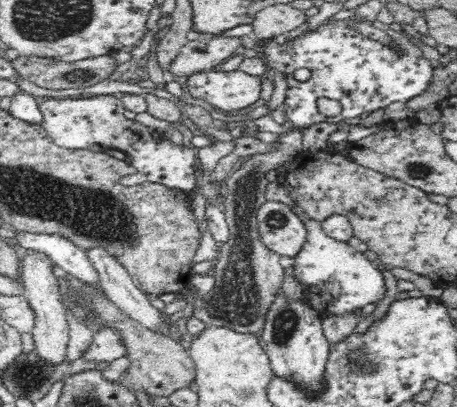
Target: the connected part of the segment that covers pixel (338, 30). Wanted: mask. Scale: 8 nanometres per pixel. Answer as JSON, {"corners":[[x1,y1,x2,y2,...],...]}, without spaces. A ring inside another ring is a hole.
{"corners":[[354,16,334,23,322,22,316,28,308,28,294,40,288,38,284,44,273,38,264,44,264,62,268,64,268,69,271,69,271,73,285,76,287,94,282,109,285,119,293,127,306,130,314,124,335,124,359,117,364,112,386,109,394,102,406,104,429,88,434,68,410,38,400,31,386,30,404,51,404,55,398,56,387,46,370,40,370,37,358,31,356,24,360,24,360,19,354,19],[303,68,310,70,311,77,299,82,294,73],[321,98,338,101,343,107,342,112,336,118,326,117,317,108,317,101]]}

